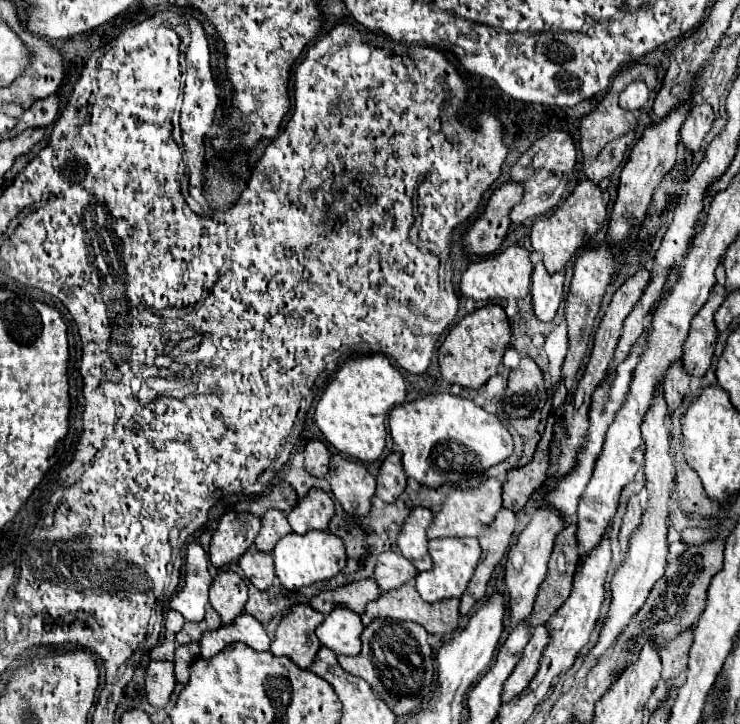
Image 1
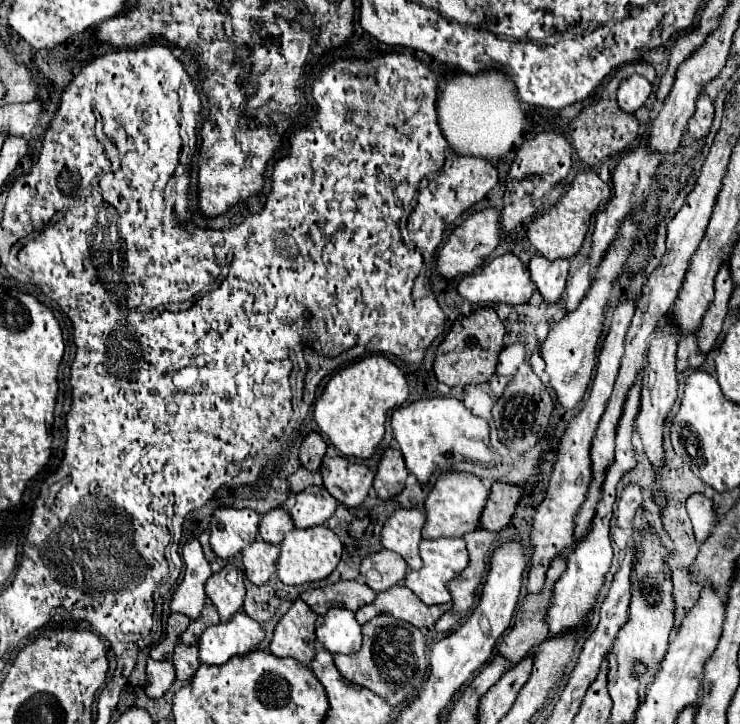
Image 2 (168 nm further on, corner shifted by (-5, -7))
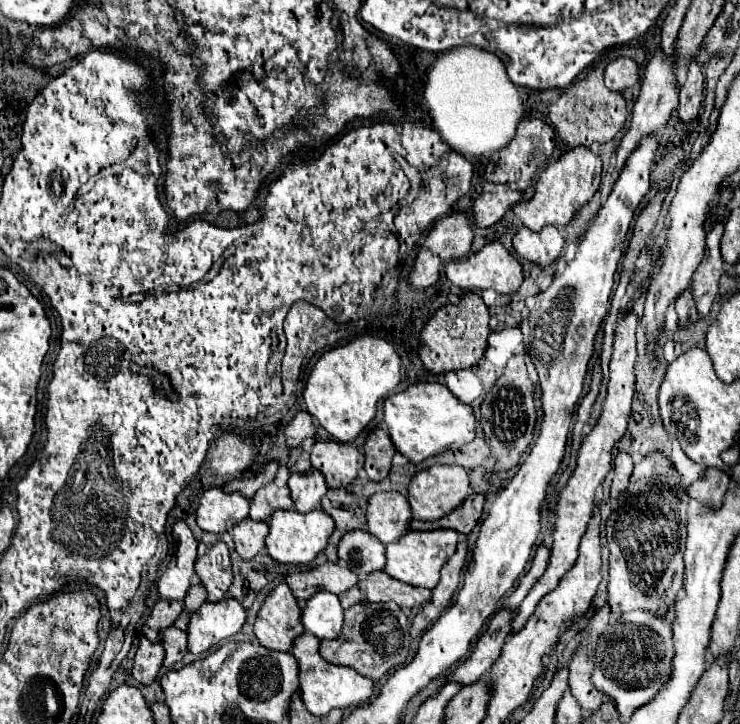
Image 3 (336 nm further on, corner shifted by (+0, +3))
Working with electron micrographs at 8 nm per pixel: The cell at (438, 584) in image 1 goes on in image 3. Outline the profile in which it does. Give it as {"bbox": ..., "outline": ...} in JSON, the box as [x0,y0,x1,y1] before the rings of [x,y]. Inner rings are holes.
{"bbox":[384,530,458,590],"outline":[[[430,530],[430,532],[410,532],[398,542],[386,546],[386,566],[384,572],[392,578],[406,582],[410,586],[432,590],[440,580],[440,568],[456,552],[458,532],[454,530]]]}

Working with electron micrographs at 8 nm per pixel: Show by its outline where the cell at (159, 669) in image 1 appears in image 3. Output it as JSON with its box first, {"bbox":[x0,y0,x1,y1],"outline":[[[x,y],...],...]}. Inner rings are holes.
{"bbox":[132,636,164,684],"outline":[[[140,636],[140,644],[134,656],[132,676],[140,684],[152,684],[162,668],[162,660],[164,660],[164,648],[160,644],[150,642],[146,636]]]}

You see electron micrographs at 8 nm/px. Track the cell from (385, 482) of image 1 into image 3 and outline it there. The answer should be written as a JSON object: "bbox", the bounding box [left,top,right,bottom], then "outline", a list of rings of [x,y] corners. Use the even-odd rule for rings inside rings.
{"bbox":[364,428,396,482],"outline":[[[376,428],[368,434],[368,440],[364,444],[364,456],[366,456],[364,470],[368,472],[370,480],[378,482],[388,476],[394,452],[396,452],[396,448],[386,430]]]}

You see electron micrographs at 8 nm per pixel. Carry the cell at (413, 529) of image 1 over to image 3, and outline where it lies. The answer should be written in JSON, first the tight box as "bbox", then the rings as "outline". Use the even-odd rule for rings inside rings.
{"bbox":[366,492,412,544],"outline":[[[378,492],[368,500],[366,518],[368,518],[368,532],[374,534],[382,544],[390,544],[400,540],[410,530],[408,522],[412,518],[412,512],[406,496],[402,496],[400,492]]]}

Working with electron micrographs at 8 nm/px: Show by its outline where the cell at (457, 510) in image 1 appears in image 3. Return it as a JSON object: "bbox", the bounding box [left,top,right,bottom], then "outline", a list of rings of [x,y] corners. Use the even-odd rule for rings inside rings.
{"bbox":[408,466,470,520],"outline":[[[430,466],[422,472],[416,472],[408,484],[408,504],[412,510],[412,518],[416,520],[438,520],[452,510],[456,510],[464,498],[470,494],[468,472],[462,466]]]}

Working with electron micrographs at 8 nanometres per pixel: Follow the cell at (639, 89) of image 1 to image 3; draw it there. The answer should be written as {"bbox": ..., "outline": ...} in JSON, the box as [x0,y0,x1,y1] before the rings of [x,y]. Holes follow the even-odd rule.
{"bbox":[604,56,640,92],"outline":[[[628,56],[616,58],[606,66],[604,78],[606,78],[606,88],[622,92],[622,90],[638,84],[638,80],[640,80],[638,64]]]}

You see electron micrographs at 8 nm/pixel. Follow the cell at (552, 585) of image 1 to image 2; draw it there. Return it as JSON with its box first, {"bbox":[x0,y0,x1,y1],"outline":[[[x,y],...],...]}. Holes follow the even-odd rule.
{"bbox":[499,556,567,664],"outline":[[[555,556],[555,560],[551,560],[551,566],[547,570],[547,580],[545,586],[539,594],[529,594],[519,610],[519,616],[515,616],[515,624],[511,628],[511,632],[503,638],[503,642],[499,644],[499,654],[505,656],[511,664],[517,664],[523,656],[527,656],[527,652],[531,652],[533,648],[537,648],[547,636],[549,636],[549,624],[547,624],[547,612],[551,608],[551,598],[553,598],[553,588],[555,582],[563,576],[563,572],[567,570],[567,562],[565,556]]]}

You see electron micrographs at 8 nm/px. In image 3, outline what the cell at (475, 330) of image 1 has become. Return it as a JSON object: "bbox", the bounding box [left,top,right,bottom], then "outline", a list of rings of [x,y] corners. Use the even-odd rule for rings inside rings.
{"bbox":[418,292,490,374],"outline":[[[466,292],[458,304],[442,306],[440,310],[434,312],[434,316],[428,318],[426,326],[420,332],[418,356],[422,364],[432,374],[446,374],[450,370],[476,366],[476,362],[484,356],[486,350],[486,338],[490,334],[488,320],[490,320],[488,308],[476,292]]]}

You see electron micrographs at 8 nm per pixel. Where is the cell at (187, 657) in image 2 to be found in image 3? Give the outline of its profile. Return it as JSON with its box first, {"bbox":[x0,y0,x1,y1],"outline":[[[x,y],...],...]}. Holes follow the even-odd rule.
{"bbox":[162,626,188,668],"outline":[[[170,626],[164,630],[162,634],[162,646],[166,650],[166,658],[164,658],[164,666],[172,668],[176,662],[182,660],[182,656],[188,652],[186,650],[186,634],[182,630],[178,630],[176,626]]]}

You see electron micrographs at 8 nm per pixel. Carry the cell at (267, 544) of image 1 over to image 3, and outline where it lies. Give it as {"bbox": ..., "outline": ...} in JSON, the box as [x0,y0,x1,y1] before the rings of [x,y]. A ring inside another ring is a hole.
{"bbox":[250,482,292,522],"outline":[[[274,482],[266,484],[264,488],[260,488],[254,498],[250,500],[250,518],[256,522],[268,522],[270,514],[276,508],[292,508],[292,498],[290,498],[290,490],[288,486],[278,488]]]}

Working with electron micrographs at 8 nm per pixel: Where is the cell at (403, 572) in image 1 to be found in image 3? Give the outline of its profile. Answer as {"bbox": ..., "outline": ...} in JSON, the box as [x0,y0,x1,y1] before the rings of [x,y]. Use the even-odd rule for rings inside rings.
{"bbox":[338,530,386,576],"outline":[[[350,530],[338,542],[338,562],[354,574],[366,576],[386,564],[384,544],[366,530]]]}

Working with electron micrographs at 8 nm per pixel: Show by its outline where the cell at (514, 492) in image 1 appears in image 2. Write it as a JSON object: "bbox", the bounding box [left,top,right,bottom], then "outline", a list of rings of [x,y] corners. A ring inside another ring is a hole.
{"bbox":[481,482,525,530],"outline":[[[495,482],[491,486],[491,496],[481,518],[481,528],[503,530],[511,522],[523,494],[525,494],[525,486]]]}

